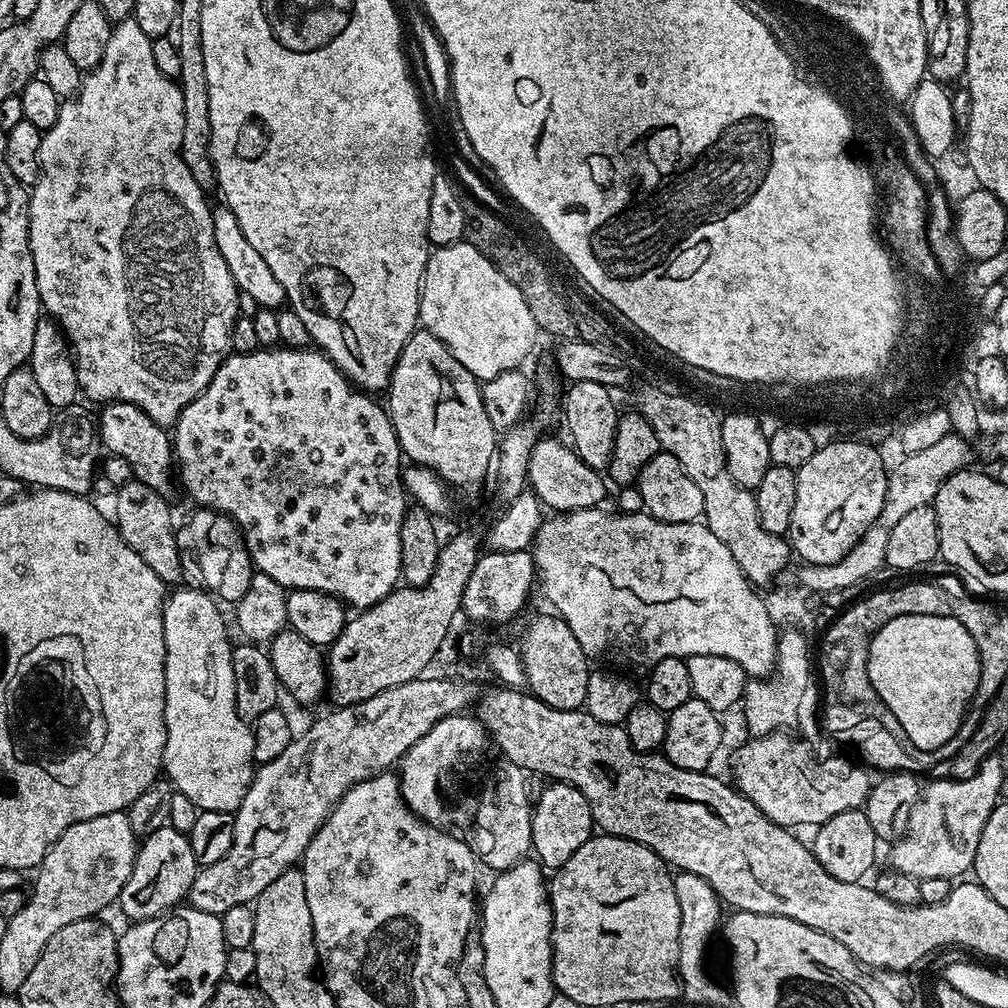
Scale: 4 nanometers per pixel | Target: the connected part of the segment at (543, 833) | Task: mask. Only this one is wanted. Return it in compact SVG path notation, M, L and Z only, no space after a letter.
M552 782L534 800L532 809L532 852L535 859L545 869L555 870L562 867L587 840L594 835L590 802L572 784Z

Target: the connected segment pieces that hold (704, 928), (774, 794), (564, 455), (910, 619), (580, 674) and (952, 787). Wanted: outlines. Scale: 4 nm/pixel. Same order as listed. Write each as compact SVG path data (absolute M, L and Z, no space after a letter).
M677 871L674 876L674 894L678 898L680 907L680 966L679 973L682 984L683 999L694 1004L712 1004L718 1006L728 999L727 989L712 982L704 973L704 951L712 940L712 935L717 935L722 924L722 901L716 892L698 874Z
M781 730L748 738L737 750L732 760L732 772L736 775L734 784L740 793L750 798L766 818L789 830L799 829L799 824L819 826L843 811L863 809L874 783L873 773L859 763L840 764L837 768L823 764L808 749L806 741L795 740L788 734Z
M542 437L534 446L528 468L528 484L540 502L555 513L601 507L608 494L603 473L586 465L571 447L560 441Z
M952 615L899 616L886 622L886 626L882 626L882 630L874 634L868 647L869 680L878 698L885 704L889 717L902 736L904 731L903 739L909 745L912 743L911 747L917 753L920 751L923 754L938 751L940 746L945 746L946 742L958 734L959 726L964 721L964 715L972 703L972 697L978 686L979 664L978 650L975 648L967 626L958 622Z
M555 614L538 617L518 641L518 649L525 668L527 691L531 695L546 702L546 706L554 706L554 710L584 708L590 658L582 646L578 646L578 638L574 638L570 626L566 626L564 620Z
M989 758L972 777L947 778L934 781L929 788L927 785L910 814L907 832L891 845L891 867L919 881L926 878L955 881L960 878L956 876L967 873L976 857L982 826L986 826L986 818L1001 803L1000 787L1005 775L1006 769L996 758Z

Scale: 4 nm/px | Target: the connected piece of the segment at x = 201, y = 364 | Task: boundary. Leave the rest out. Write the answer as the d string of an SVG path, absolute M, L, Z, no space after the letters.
M129 18L119 21L112 29L112 37L110 42L106 42L106 54L102 54L102 62L97 68L91 69L83 77L83 83L80 85L80 91L75 96L65 99L61 103L58 110L58 122L54 122L54 126L50 126L42 135L42 150L40 151L40 177L35 184L31 185L30 195L28 198L28 237L30 238L30 250L34 258L34 274L36 275L36 285L38 286L38 294L40 295L40 303L43 311L47 313L51 319L55 320L64 330L69 345L74 353L76 362L76 373L78 374L78 382L82 389L83 395L89 396L92 400L100 400L99 402L115 402L121 400L127 404L133 404L141 408L144 413L152 419L152 422L159 428L168 430L175 425L176 420L182 414L182 410L186 410L186 406L190 406L190 402L194 402L194 398L198 398L198 394L202 394L202 390L206 390L206 386L210 386L210 382L214 378L214 374L218 370L218 366L222 366L222 362L232 352L232 331L237 320L240 319L241 313L239 308L239 296L241 291L236 287L234 282L234 274L230 274L226 261L223 260L222 254L218 254L218 242L214 242L214 222L212 221L212 208L210 204L204 201L206 196L205 189L201 188L198 182L194 182L194 174L190 174L190 166L186 166L186 162L182 158L182 122L184 121L184 103L182 102L182 90L179 83L173 77L162 74L162 70L158 70L158 65L154 63L154 50L152 49L153 37L142 34L142 26L138 26L135 18Z

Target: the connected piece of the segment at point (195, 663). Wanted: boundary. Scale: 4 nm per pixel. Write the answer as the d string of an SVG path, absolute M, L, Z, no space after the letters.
M180 586L175 589L176 592L167 597L164 601L164 641L166 642L166 662L164 669L166 670L166 746L164 747L164 766L162 769L163 775L171 780L173 789L182 794L186 794L186 798L190 798L190 802L194 802L197 809L209 812L210 810L222 810L223 812L235 813L239 808L242 798L246 798L246 790L252 785L252 778L254 775L254 738L252 737L252 729L249 721L244 720L238 714L238 706L236 705L236 683L234 682L234 662L232 661L232 650L234 647L233 641L228 641L228 628L224 625L224 616L220 613L221 605L217 603L211 592L205 591L204 588L199 586L190 586L192 588L184 588Z

